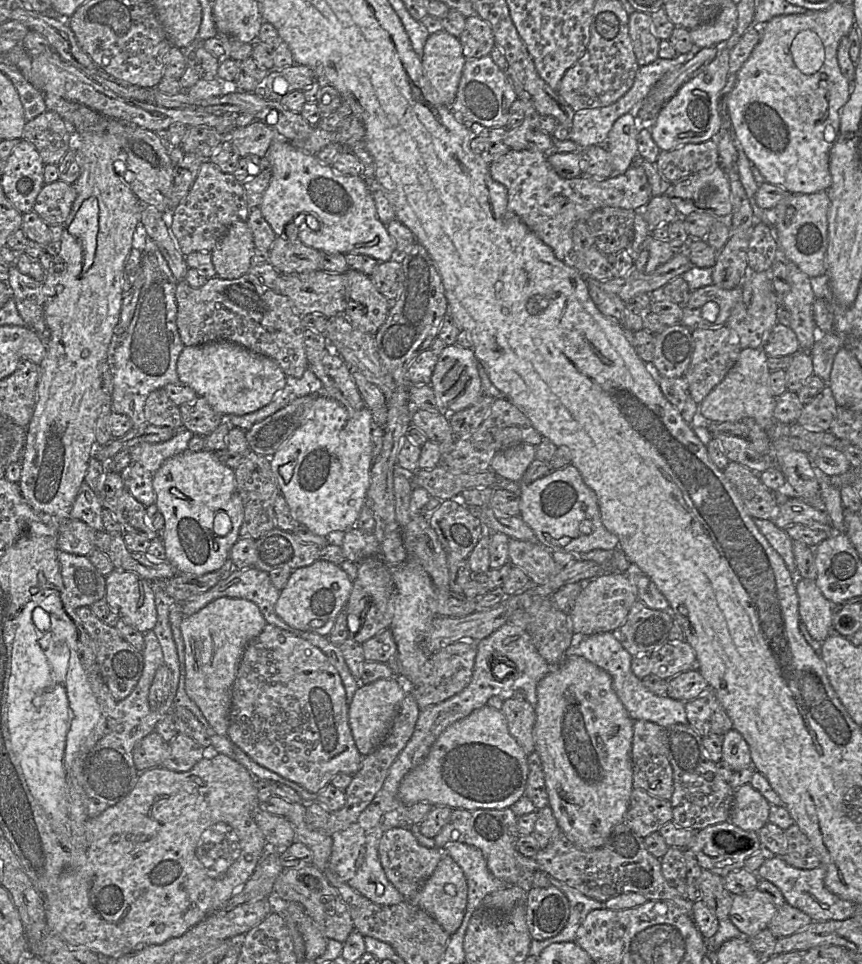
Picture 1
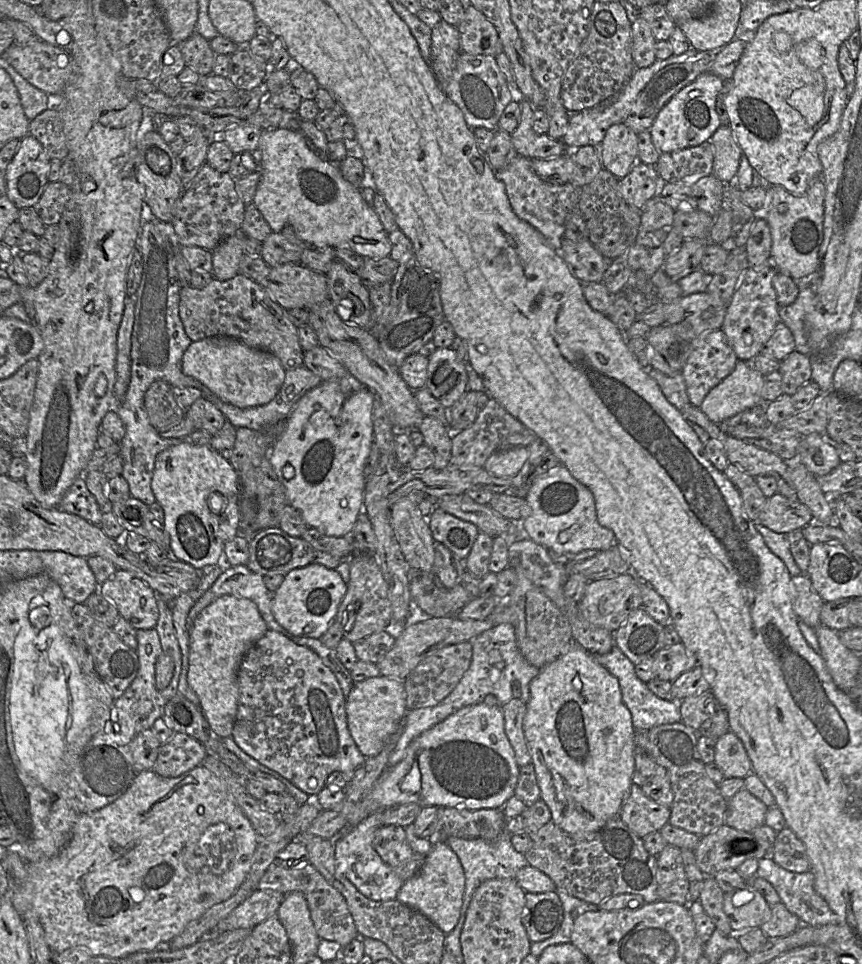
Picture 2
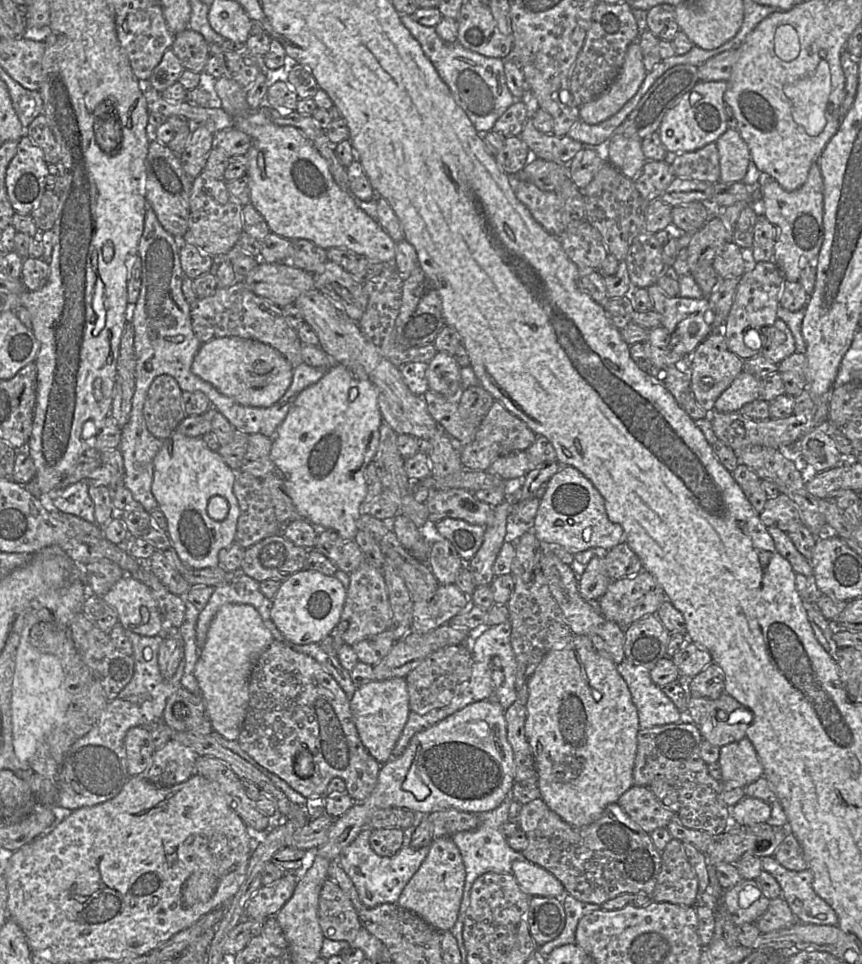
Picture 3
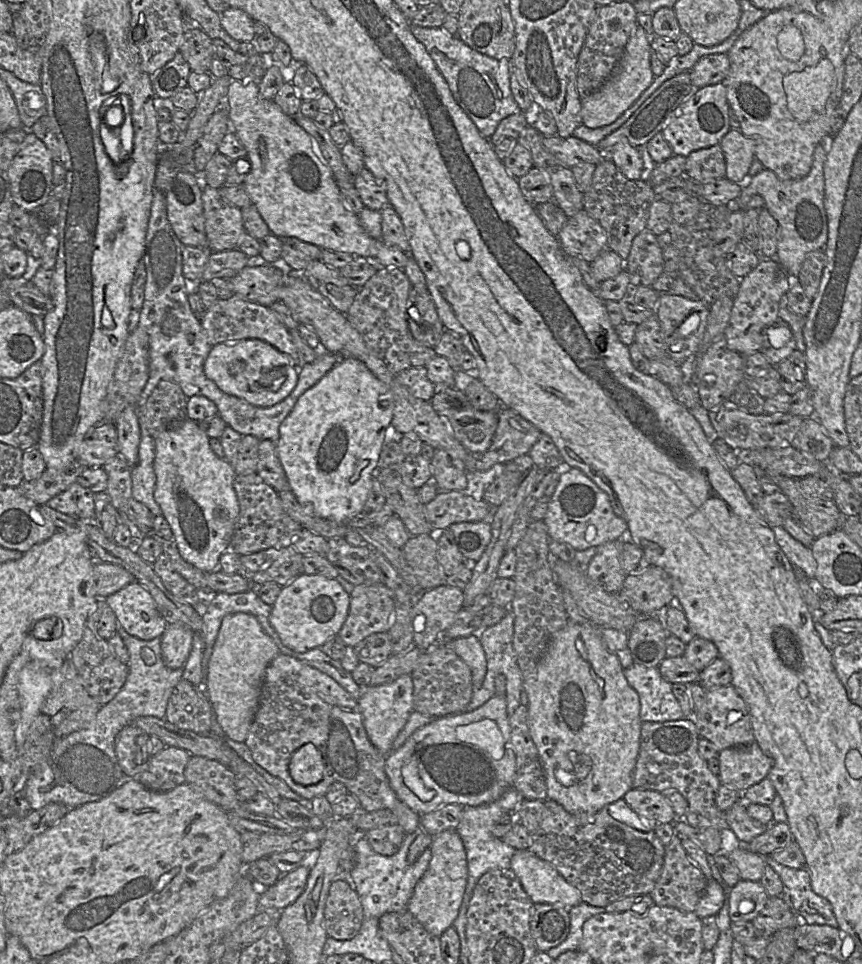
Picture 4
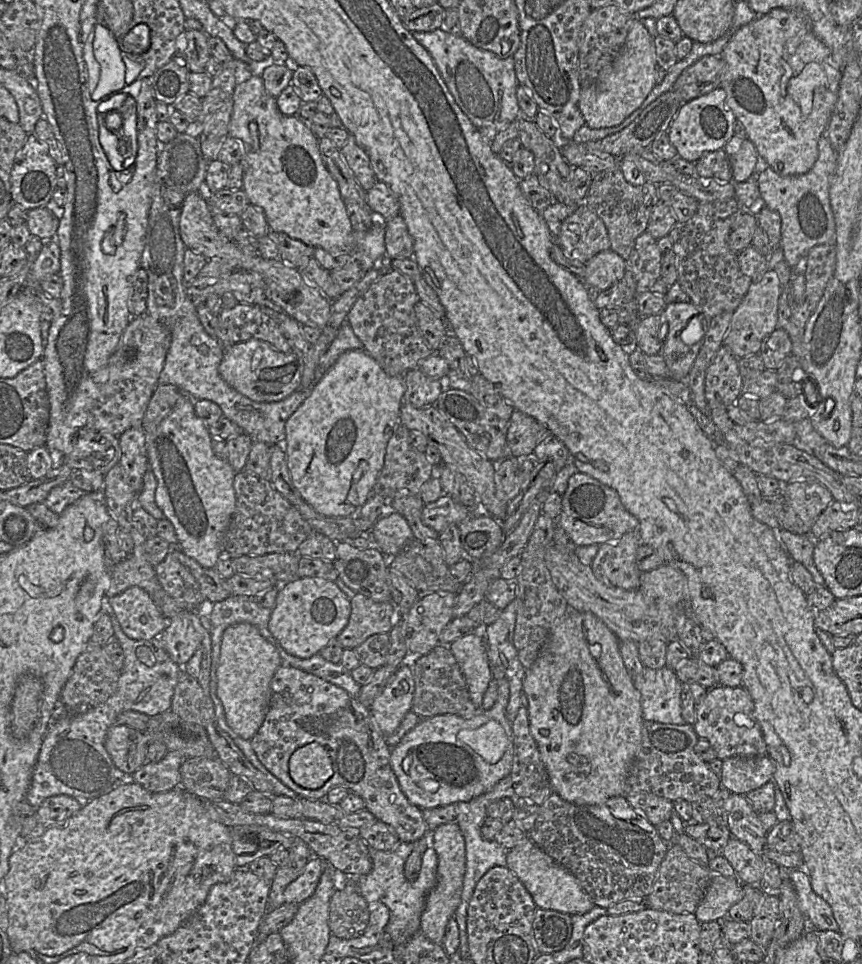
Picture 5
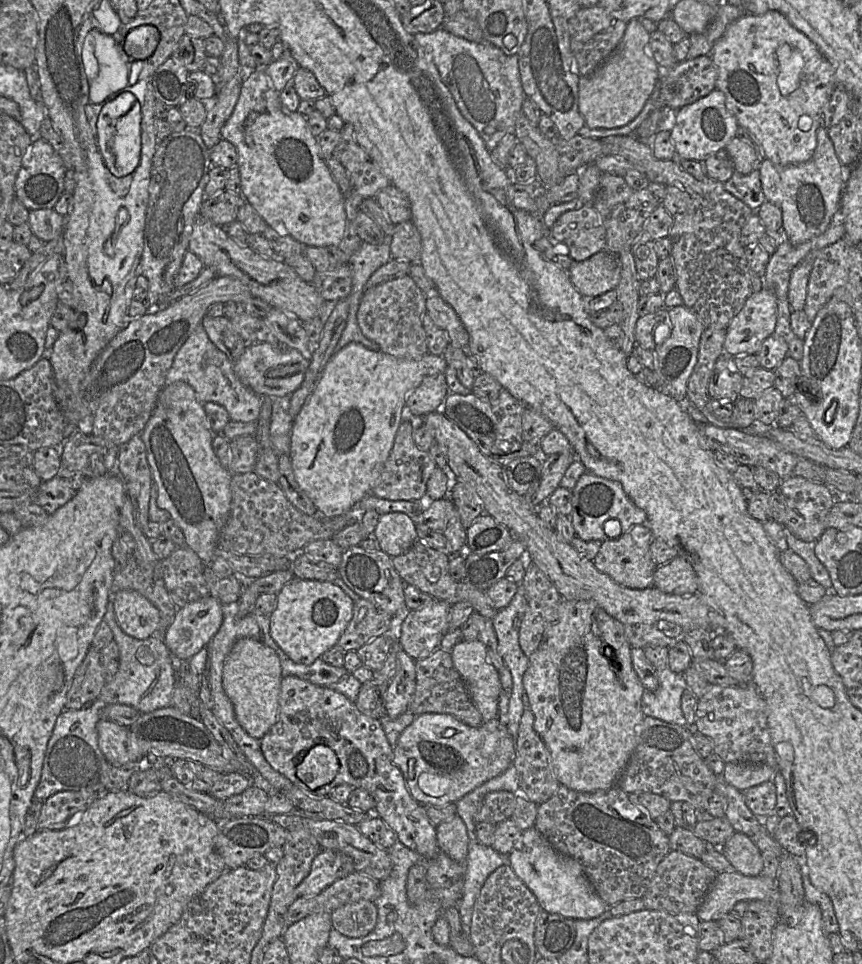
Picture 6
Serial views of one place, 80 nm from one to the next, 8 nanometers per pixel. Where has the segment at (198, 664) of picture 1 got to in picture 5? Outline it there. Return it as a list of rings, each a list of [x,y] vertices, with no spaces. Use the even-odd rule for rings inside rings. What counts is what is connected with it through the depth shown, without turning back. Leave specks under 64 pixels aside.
[[[243,622],[224,630],[216,672],[217,695],[223,704],[228,725],[245,740],[253,738],[265,719],[271,698],[271,681],[281,664],[277,649],[254,625]]]

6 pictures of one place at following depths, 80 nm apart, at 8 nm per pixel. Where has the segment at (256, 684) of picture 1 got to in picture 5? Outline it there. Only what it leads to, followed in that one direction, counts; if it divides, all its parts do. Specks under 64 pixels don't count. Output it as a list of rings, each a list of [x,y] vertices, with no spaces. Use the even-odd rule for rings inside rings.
[[[281,665],[271,681],[271,698],[265,719],[250,740],[261,763],[283,784],[300,797],[312,801],[325,800],[328,792],[337,786],[344,786],[351,793],[360,796],[365,803],[365,810],[388,825],[398,836],[400,842],[415,842],[429,833],[424,820],[423,810],[411,804],[402,792],[398,780],[390,766],[392,748],[375,723],[369,708],[352,698],[344,689],[329,683],[303,670]],[[316,742],[325,747],[332,760],[333,776],[319,789],[309,790],[298,785],[289,774],[289,760],[300,747]]]

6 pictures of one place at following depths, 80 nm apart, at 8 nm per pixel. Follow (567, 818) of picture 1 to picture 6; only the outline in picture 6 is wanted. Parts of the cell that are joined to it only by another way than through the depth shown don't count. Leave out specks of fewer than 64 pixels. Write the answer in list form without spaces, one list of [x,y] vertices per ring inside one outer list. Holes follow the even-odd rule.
[[[562,600],[558,607],[558,618],[544,631],[535,652],[528,658],[528,667],[523,677],[523,686],[529,699],[529,709],[534,715],[533,728],[545,743],[552,762],[554,774],[561,785],[580,792],[607,790],[615,785],[625,769],[633,751],[640,741],[645,715],[642,711],[642,696],[645,690],[635,673],[631,660],[631,645],[626,639],[622,623],[611,617],[593,600]]]

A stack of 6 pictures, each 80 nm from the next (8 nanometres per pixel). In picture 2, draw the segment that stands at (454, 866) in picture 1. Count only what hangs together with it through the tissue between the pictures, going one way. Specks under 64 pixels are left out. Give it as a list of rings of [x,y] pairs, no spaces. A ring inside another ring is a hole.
[[[444,843],[434,844],[420,870],[401,887],[397,900],[429,918],[445,934],[457,925],[465,892],[465,873],[457,854]]]

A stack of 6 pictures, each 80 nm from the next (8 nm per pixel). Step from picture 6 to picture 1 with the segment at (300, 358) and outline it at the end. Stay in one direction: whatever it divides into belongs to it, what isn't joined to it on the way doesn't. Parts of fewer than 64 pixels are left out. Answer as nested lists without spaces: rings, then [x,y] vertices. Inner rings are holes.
[[[225,340],[185,346],[177,360],[177,374],[181,384],[193,389],[199,397],[205,398],[223,416],[245,415],[266,406],[284,388],[287,378],[275,360]]]

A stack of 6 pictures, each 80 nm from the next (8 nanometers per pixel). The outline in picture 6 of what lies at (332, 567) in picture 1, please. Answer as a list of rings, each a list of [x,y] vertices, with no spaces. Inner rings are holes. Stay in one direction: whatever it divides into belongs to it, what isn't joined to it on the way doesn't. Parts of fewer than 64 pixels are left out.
[[[293,578],[277,594],[270,636],[291,660],[310,665],[338,643],[353,616],[353,607],[354,601],[334,582]]]

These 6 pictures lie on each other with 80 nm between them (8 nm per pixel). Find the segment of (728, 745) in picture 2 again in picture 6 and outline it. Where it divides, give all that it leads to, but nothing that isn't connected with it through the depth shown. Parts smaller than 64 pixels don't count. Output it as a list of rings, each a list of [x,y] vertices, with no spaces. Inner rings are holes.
[[[725,763],[720,778],[743,792],[766,781],[773,781],[775,771],[766,764]]]

